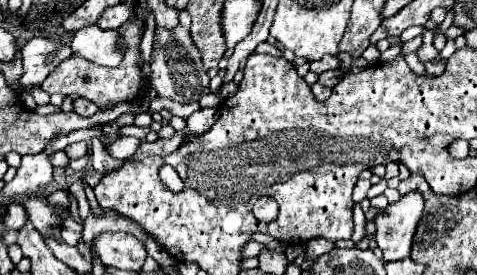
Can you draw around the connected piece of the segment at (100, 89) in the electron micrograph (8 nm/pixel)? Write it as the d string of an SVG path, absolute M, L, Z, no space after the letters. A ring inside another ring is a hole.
M128 21L128 25L124 25L124 29L118 29L118 33L124 37L126 41L126 55L124 55L124 61L120 63L120 67L116 69L108 69L108 67L100 67L100 65L94 65L90 61L84 61L82 57L78 55L72 55L68 57L66 61L62 61L48 77L46 81L40 85L46 93L50 91L66 91L66 93L76 93L92 103L96 103L100 109L110 109L114 107L116 103L132 103L132 101L138 101L140 95L142 95L142 79L140 79L140 73L142 69L138 67L138 57L140 57L140 51L138 51L138 43L140 43L140 35L142 35L142 21Z

